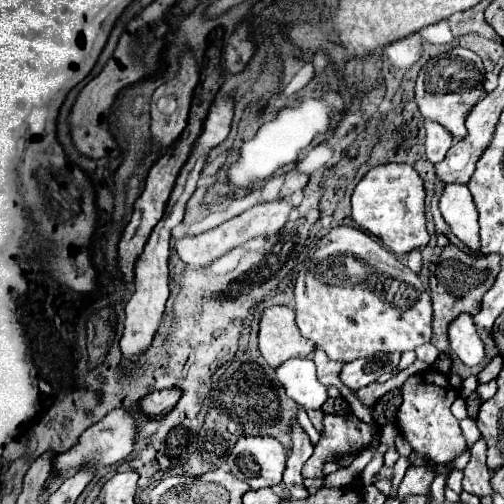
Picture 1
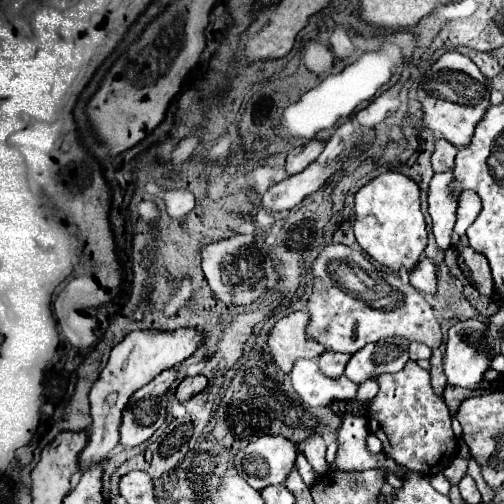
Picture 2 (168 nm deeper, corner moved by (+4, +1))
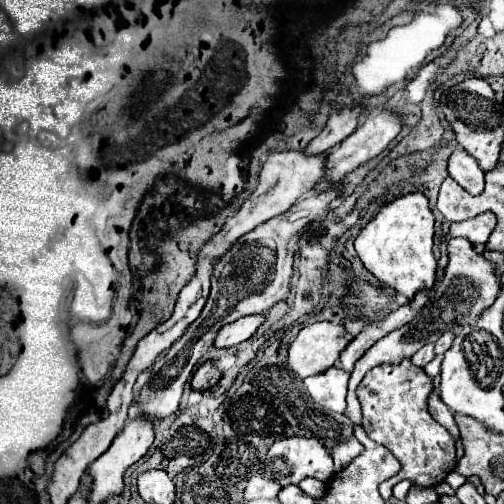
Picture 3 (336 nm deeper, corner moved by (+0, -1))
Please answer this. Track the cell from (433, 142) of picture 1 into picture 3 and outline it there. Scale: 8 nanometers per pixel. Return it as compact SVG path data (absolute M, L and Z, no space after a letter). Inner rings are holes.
M460 148L450 156L448 172L470 194L482 194L482 190L484 190L484 170L478 166L476 158L472 158L466 150Z

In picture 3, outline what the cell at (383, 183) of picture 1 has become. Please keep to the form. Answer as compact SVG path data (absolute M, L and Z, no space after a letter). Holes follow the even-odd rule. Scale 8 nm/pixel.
M420 192L416 194L406 194L402 198L396 198L394 202L386 204L374 220L370 220L366 224L366 228L358 234L358 238L354 240L354 248L360 256L360 260L364 262L364 266L388 288L392 288L394 292L406 296L408 300L412 300L418 292L430 292L436 284L436 268L438 268L438 260L432 252L434 246L434 216L428 208L428 198Z

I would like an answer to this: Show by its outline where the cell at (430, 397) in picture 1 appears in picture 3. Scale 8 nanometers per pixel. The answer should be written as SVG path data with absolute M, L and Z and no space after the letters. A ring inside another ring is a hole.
M404 358L400 364L382 364L382 366L372 368L364 376L360 386L356 388L356 394L360 396L360 404L362 404L362 428L364 428L364 432L368 434L370 440L386 446L402 462L402 470L396 476L392 476L380 484L380 494L384 500L392 498L392 488L400 480L410 480L418 488L428 488L428 486L440 484L456 466L456 448L454 448L452 436L428 412L428 398L430 398L432 390L434 390L432 378L422 368L414 366L410 358Z

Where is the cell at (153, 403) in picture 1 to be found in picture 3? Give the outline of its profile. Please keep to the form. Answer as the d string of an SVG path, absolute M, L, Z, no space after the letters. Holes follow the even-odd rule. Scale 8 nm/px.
M208 360L208 362L204 362L196 370L196 376L192 378L192 388L194 390L208 390L214 384L218 384L220 378L222 378L222 372L216 368L216 362L214 360Z

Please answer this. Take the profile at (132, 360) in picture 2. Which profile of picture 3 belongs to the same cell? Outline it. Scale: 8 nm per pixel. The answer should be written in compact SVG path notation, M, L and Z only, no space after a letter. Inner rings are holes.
M252 314L246 318L240 318L228 326L224 326L224 330L220 330L220 334L216 334L216 348L230 348L236 346L248 338L252 338L256 334L256 330L264 324L266 314Z

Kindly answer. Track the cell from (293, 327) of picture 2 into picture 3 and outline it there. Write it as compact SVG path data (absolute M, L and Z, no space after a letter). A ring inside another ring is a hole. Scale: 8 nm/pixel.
M316 322L300 330L288 350L288 364L300 376L308 378L332 368L342 350L352 342L352 334L342 324Z

